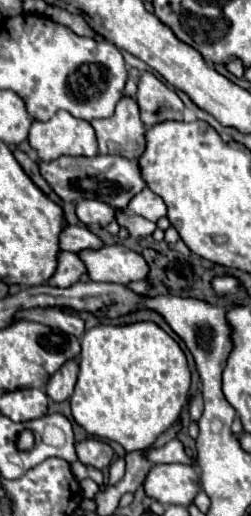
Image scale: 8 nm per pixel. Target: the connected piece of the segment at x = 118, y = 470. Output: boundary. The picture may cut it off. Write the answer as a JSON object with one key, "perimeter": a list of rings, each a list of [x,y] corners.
{"perimeter":[[[124,456],[113,461],[109,466],[109,480],[107,485],[114,485],[120,481],[125,474],[125,469],[126,463]]]}

